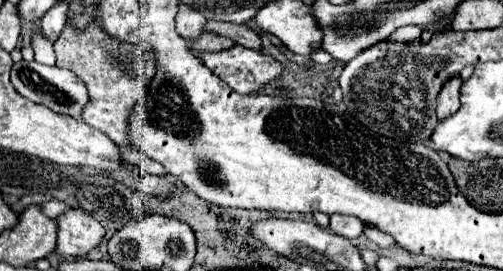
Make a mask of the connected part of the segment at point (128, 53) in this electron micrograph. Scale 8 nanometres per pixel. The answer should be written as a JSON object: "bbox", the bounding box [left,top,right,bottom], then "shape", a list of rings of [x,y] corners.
{"bbox":[54,21,156,145],"shape":[[[94,21],[78,33],[72,23],[66,23],[64,31],[60,33],[58,41],[54,43],[56,51],[56,65],[74,71],[88,87],[90,101],[84,107],[80,119],[104,131],[116,145],[130,145],[128,139],[128,115],[132,107],[146,97],[148,85],[154,77],[154,63],[156,51],[152,47],[138,47],[134,43],[122,43],[120,39],[112,39],[104,31],[104,27],[96,25]]]}

